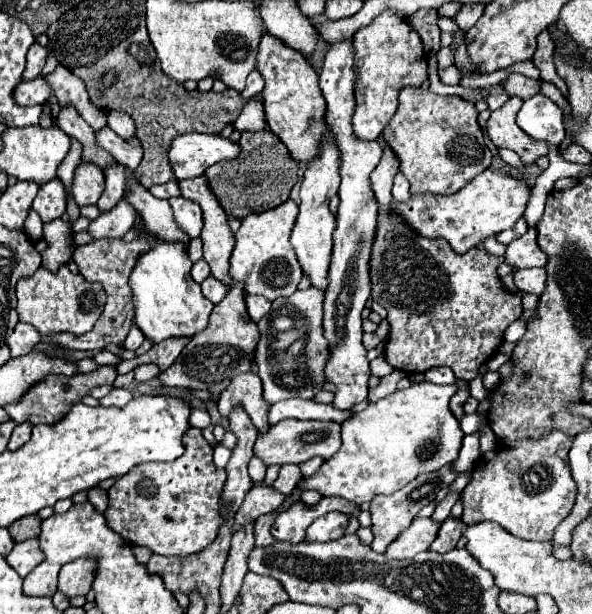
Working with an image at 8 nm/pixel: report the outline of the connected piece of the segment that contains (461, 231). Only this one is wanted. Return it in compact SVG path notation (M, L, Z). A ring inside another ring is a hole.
M485 170L475 176L465 190L451 196L439 194L415 194L407 202L391 202L391 210L401 214L411 228L427 238L445 238L459 254L479 246L487 236L495 236L511 228L525 212L531 198L531 188L523 176L511 176L505 170Z

